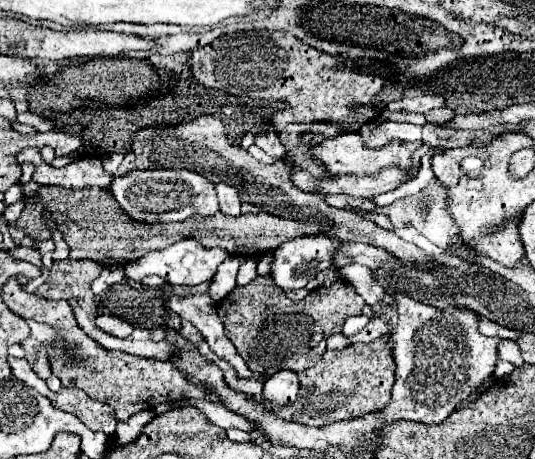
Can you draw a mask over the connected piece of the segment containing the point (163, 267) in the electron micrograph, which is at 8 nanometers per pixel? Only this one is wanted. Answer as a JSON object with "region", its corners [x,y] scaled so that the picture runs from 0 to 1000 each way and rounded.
{"region":[[[348,519],[336,523],[307,545],[292,545],[292,549],[277,549],[273,558],[265,558],[254,571],[243,571],[232,580],[236,601],[247,610],[262,610],[277,597],[292,597],[299,606],[307,606],[314,619],[378,619],[379,614],[393,614],[409,582],[409,577],[428,556],[422,545],[411,538],[383,540],[370,523]]]}

